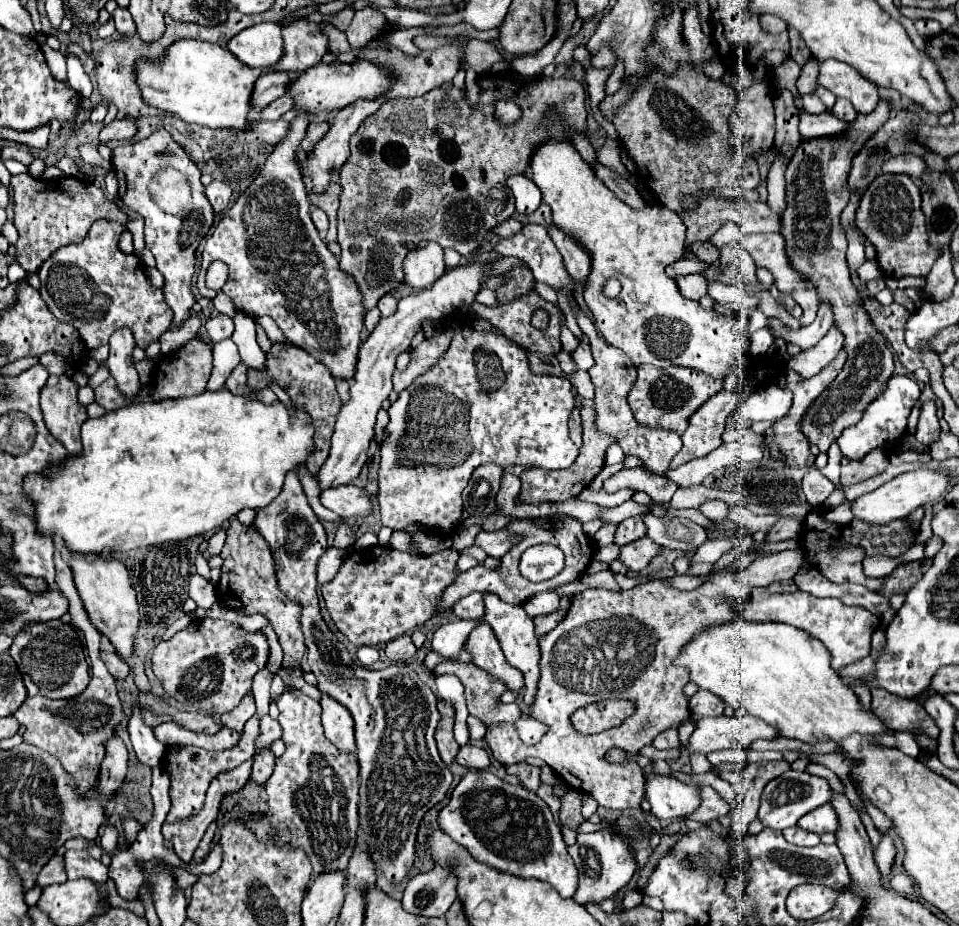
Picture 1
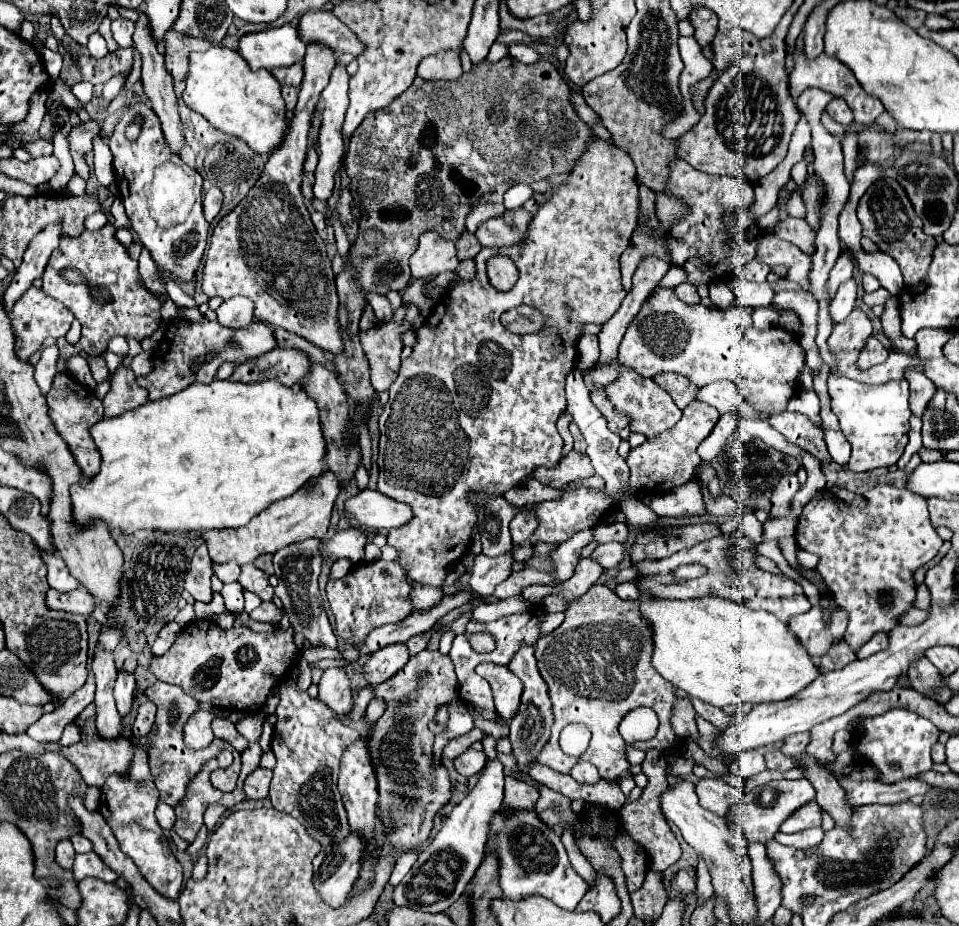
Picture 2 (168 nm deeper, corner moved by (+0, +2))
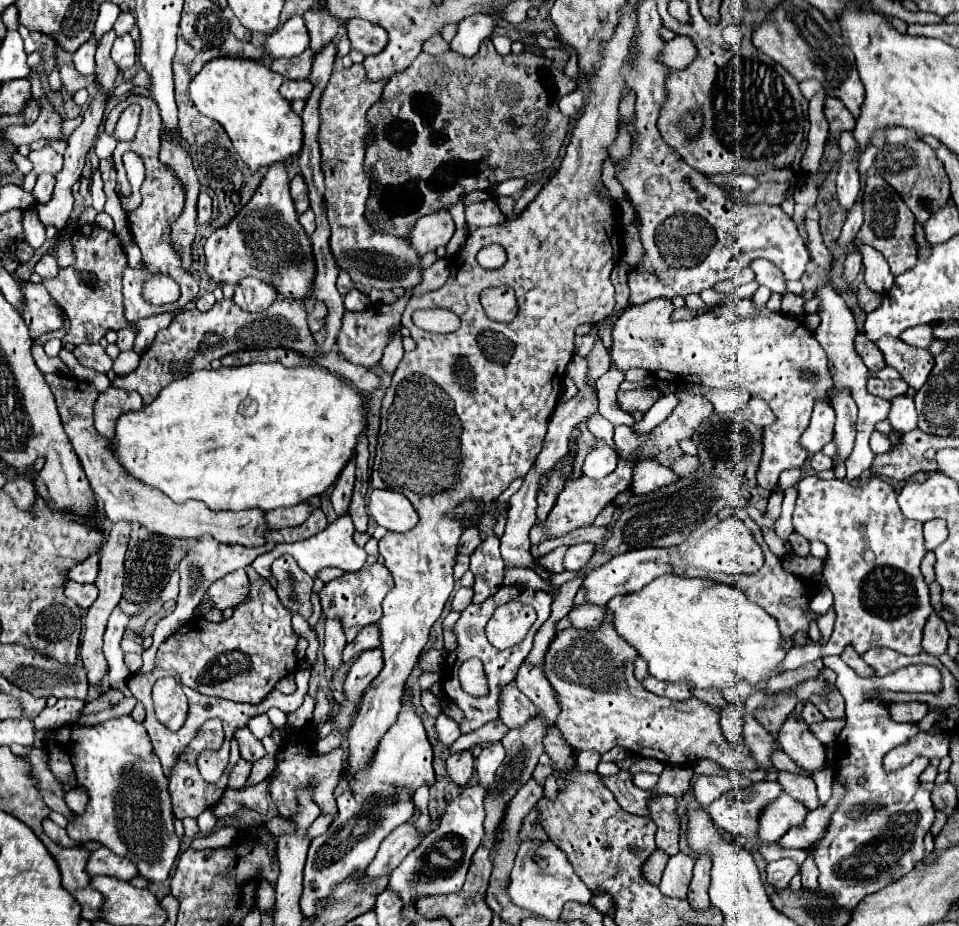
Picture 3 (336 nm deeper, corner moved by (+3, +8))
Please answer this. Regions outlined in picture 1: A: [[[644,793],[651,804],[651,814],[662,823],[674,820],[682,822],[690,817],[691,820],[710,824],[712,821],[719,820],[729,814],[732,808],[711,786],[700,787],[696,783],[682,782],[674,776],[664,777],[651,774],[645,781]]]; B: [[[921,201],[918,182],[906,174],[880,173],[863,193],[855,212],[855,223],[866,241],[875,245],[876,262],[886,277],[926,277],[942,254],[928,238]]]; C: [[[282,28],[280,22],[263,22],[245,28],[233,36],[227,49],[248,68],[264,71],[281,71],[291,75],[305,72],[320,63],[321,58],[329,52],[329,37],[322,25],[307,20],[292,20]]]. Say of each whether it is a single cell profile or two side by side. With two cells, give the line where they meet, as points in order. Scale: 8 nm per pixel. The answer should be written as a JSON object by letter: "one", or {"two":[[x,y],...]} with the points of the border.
{"A":{"two":[[701,787],[699,791],[700,803],[690,816]]},"B":"one","C":{"two":[[282,28],[283,54],[279,61],[270,69]]}}

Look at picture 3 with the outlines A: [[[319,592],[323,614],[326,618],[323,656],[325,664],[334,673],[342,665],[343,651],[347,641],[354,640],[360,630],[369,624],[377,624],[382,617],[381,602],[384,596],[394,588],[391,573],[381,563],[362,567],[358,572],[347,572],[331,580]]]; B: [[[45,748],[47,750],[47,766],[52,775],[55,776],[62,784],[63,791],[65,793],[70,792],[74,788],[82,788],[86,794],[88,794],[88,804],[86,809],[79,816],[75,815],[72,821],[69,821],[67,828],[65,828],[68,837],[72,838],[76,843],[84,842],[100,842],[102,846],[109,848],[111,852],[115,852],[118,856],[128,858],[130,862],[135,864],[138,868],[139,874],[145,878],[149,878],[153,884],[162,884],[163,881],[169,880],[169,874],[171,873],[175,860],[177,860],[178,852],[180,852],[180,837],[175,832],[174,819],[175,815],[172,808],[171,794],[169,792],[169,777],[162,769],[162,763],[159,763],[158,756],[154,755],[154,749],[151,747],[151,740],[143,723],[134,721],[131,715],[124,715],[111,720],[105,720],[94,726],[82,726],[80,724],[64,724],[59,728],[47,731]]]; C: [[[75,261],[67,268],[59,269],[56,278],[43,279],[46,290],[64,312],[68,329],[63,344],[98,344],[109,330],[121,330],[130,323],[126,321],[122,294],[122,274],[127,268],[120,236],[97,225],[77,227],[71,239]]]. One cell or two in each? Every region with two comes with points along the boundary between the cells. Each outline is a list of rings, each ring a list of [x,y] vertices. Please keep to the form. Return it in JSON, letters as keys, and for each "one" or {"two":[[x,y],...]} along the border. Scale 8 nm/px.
{"A":{"two":[[326,618],[336,616],[341,621],[342,630],[347,640]]},"B":"one","C":"one"}

